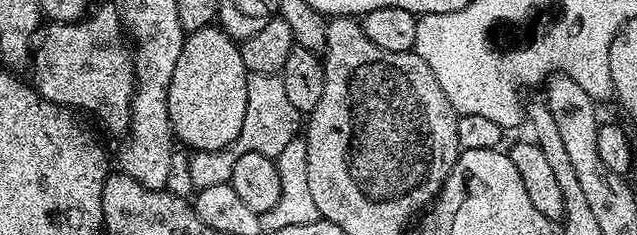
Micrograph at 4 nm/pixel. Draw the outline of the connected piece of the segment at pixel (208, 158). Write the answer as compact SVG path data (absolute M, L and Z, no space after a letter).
M249 74L246 117L242 121L242 133L222 151L192 151L188 159L188 179L196 189L231 183L232 163L238 161L242 153L262 153L277 157L301 131L302 112L294 109L280 76Z

